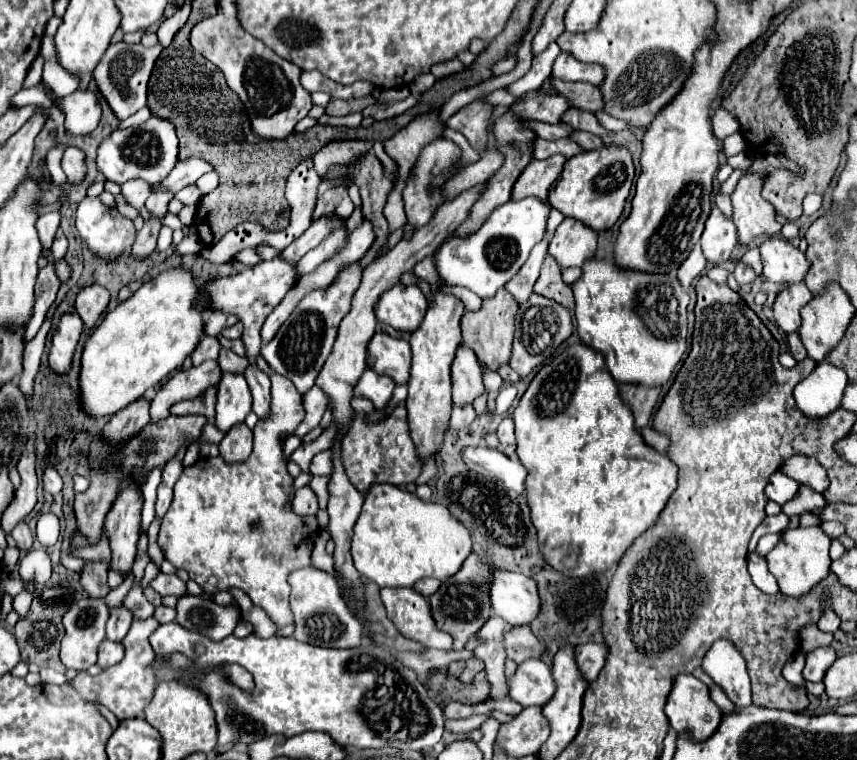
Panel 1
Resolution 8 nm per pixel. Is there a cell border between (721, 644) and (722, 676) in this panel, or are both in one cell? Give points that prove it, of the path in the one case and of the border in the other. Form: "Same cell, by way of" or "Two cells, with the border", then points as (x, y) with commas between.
Same cell, by way of (722, 660)

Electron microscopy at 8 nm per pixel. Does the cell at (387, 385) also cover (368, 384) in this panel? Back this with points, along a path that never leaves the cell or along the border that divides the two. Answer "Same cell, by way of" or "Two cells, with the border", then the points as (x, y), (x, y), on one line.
Same cell, by way of (378, 387)

